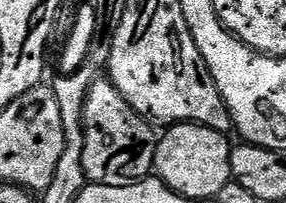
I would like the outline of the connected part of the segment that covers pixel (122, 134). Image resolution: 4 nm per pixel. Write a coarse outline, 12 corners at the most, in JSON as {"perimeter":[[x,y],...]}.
{"perimeter":[[110,80],[83,109],[88,183],[152,173],[157,134]]}

